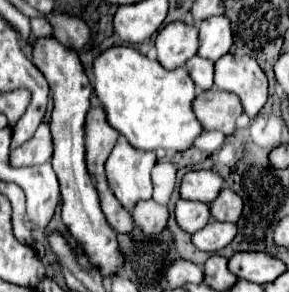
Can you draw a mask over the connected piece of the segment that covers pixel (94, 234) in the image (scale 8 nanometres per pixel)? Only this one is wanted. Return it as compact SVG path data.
M53 37L51 39L35 39L33 41L33 63L49 81L53 93L53 113L51 113L51 135L55 143L53 153L53 169L57 173L61 185L61 205L63 205L63 223L67 225L69 233L83 245L83 251L91 265L101 267L103 275L113 275L123 267L123 255L117 249L117 235L107 223L99 197L85 169L85 147L83 147L83 125L85 115L89 111L91 101L91 81L83 73L81 61L71 47L59 45Z

